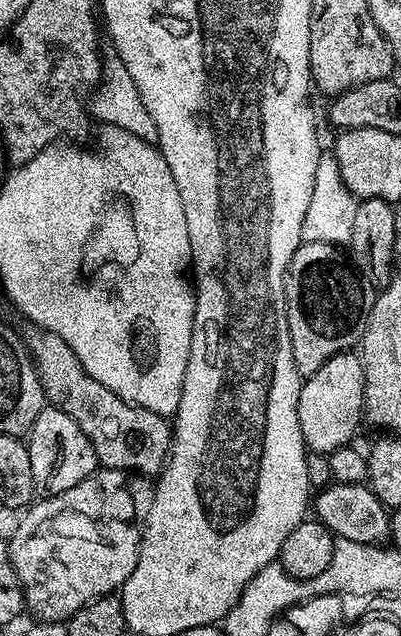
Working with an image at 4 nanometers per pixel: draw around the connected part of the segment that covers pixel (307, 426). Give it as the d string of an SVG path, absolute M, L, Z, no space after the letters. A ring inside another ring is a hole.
M356 351L340 352L332 356L315 374L304 377L299 394L299 430L303 430L305 446L309 452L328 454L346 447L349 440L363 424L365 414L365 371L361 365L361 357Z

